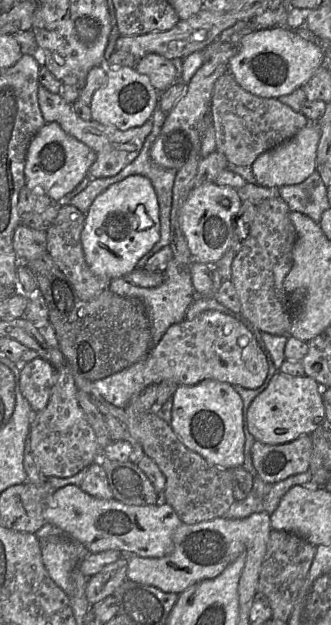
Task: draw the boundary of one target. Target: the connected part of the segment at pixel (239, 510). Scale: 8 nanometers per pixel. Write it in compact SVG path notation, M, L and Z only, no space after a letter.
M309 470L275 483L267 483L258 475L253 480L248 496L243 500L236 500L223 517L243 519L258 512L272 514L289 489L299 485L312 486L312 474Z

